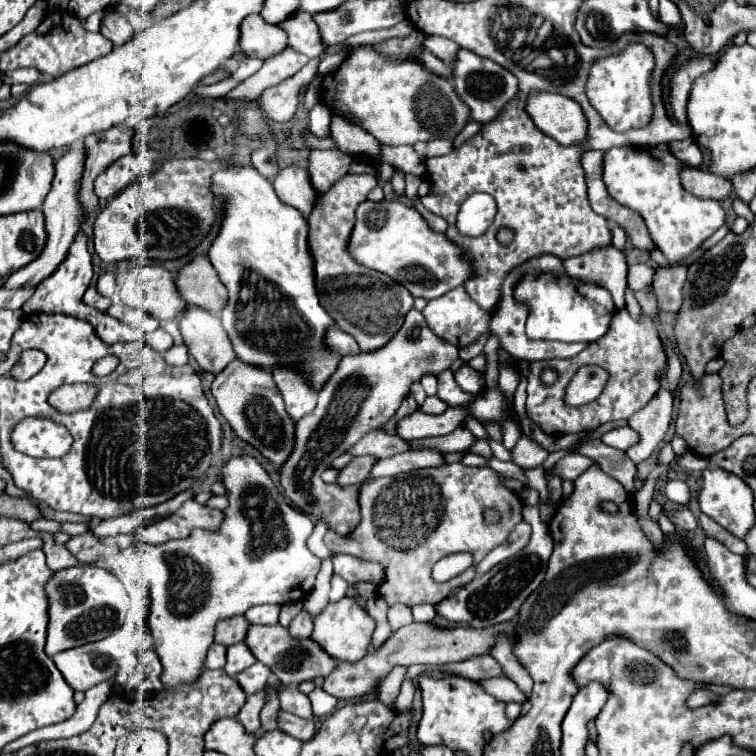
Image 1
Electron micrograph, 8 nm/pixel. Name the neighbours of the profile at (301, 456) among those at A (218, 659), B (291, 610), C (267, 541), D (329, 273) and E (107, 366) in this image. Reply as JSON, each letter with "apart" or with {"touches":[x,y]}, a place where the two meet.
{"A":"apart","B":"apart","C":{"touches":[294,505]},"D":{"touches":[392,335]},"E":"apart"}

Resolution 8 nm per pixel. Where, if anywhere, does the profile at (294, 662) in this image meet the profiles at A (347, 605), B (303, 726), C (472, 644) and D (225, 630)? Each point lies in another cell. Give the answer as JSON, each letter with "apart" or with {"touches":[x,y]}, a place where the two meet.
{"A":{"touches":[323,648]},"B":"apart","C":{"touches":[333,670]},"D":{"touches":[246,633]}}

